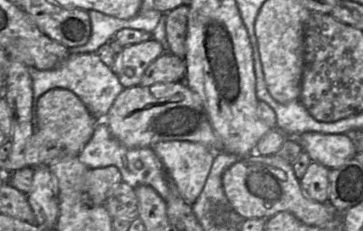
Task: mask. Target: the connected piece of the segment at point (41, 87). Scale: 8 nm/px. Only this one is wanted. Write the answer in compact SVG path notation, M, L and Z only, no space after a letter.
M96 52L70 54L60 66L51 70L29 67L28 71L32 81L35 81L36 87L33 105L37 105L38 99L50 89L63 88L76 94L97 120L105 119L117 96L124 89L118 76L102 62Z

